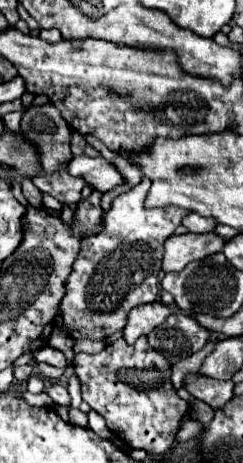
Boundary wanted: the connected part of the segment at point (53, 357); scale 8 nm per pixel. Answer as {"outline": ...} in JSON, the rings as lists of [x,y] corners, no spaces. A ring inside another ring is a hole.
{"outline":[[[44,347],[40,351],[34,353],[34,359],[36,361],[42,361],[42,363],[48,363],[48,365],[54,365],[54,367],[66,367],[66,357],[62,351],[58,349],[52,349],[52,347]]]}

